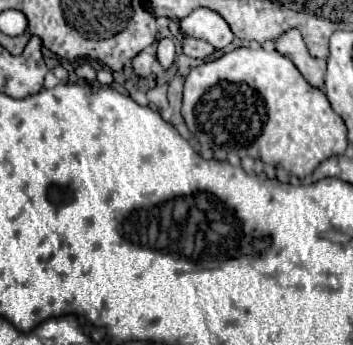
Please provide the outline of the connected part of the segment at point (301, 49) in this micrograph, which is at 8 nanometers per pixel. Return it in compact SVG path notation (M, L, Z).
M291 29L287 31L285 35L281 35L275 43L275 49L291 59L295 63L295 67L299 69L299 73L305 77L305 81L317 89L323 89L323 75L325 71L317 65L317 59L311 57L311 53L307 51L303 39L301 39L301 33L297 29Z

